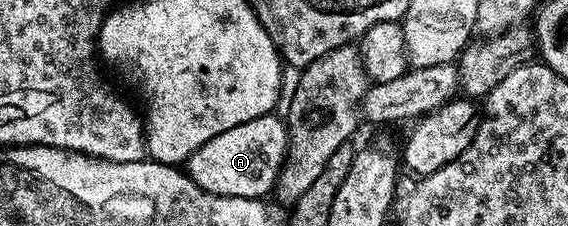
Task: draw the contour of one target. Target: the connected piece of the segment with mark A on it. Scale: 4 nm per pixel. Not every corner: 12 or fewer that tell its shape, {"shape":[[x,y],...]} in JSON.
{"shape":[[282,118],[207,139],[187,172],[211,195],[274,192],[288,146]]}

